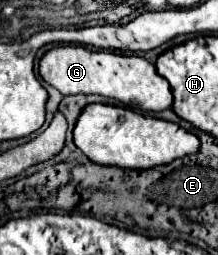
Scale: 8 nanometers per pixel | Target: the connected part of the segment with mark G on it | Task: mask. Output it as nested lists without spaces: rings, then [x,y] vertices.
[[[63,45],[43,55],[39,75],[63,95],[103,95],[141,111],[163,111],[173,103],[169,83],[157,75],[157,69],[151,61],[139,55],[119,55],[111,51],[93,51],[79,45]]]

